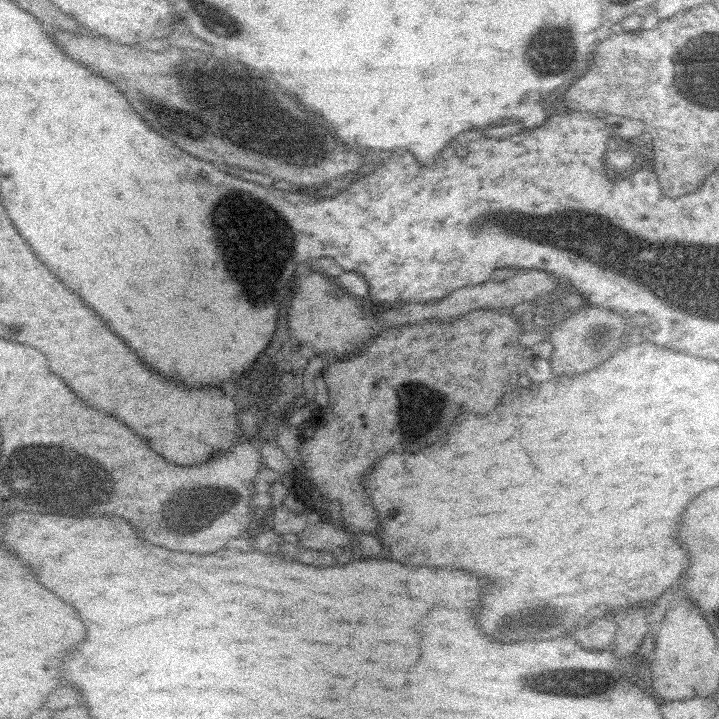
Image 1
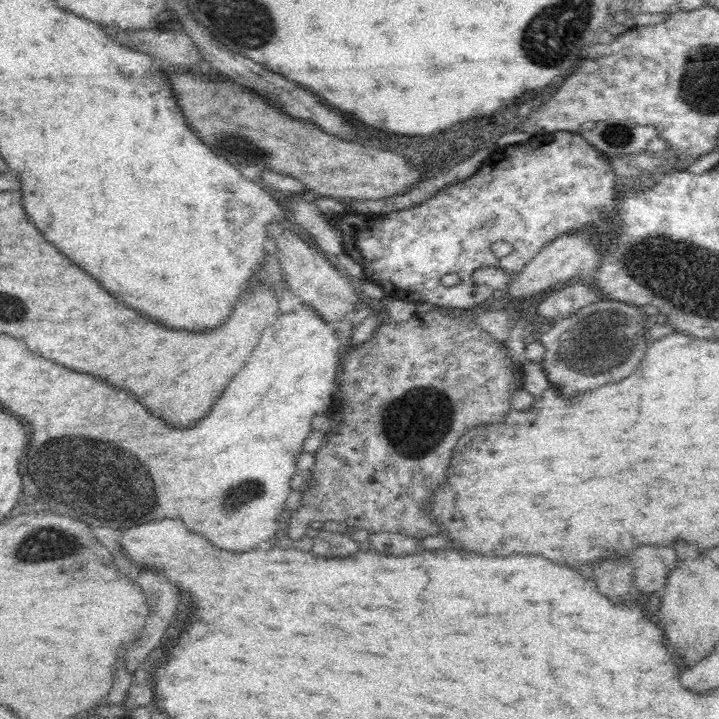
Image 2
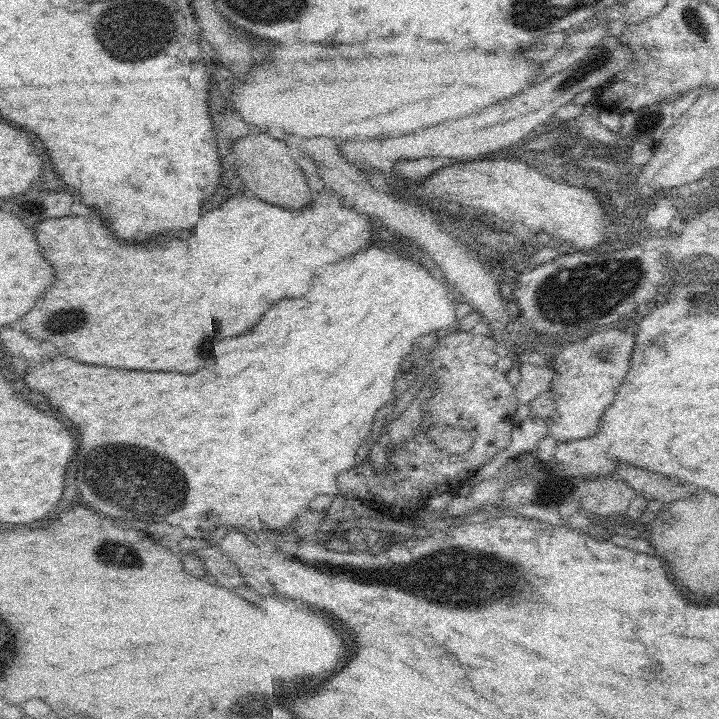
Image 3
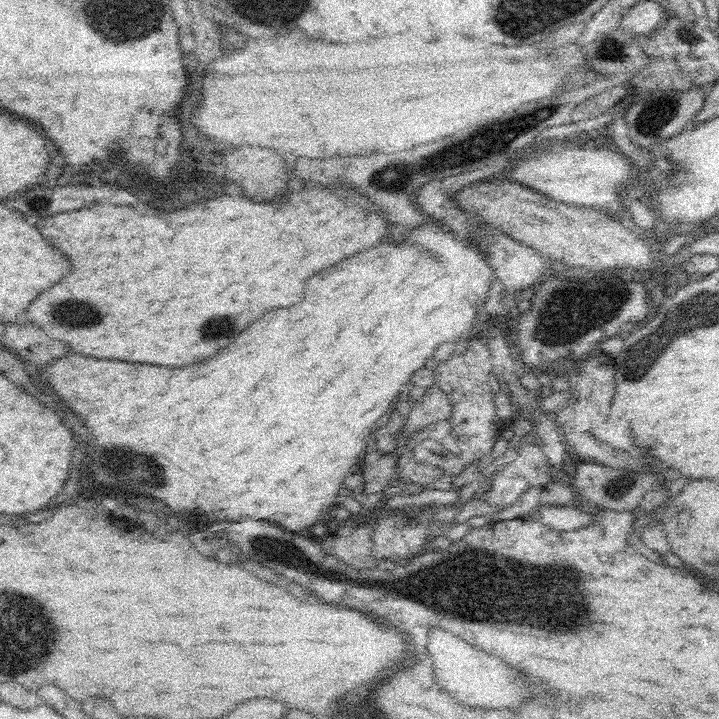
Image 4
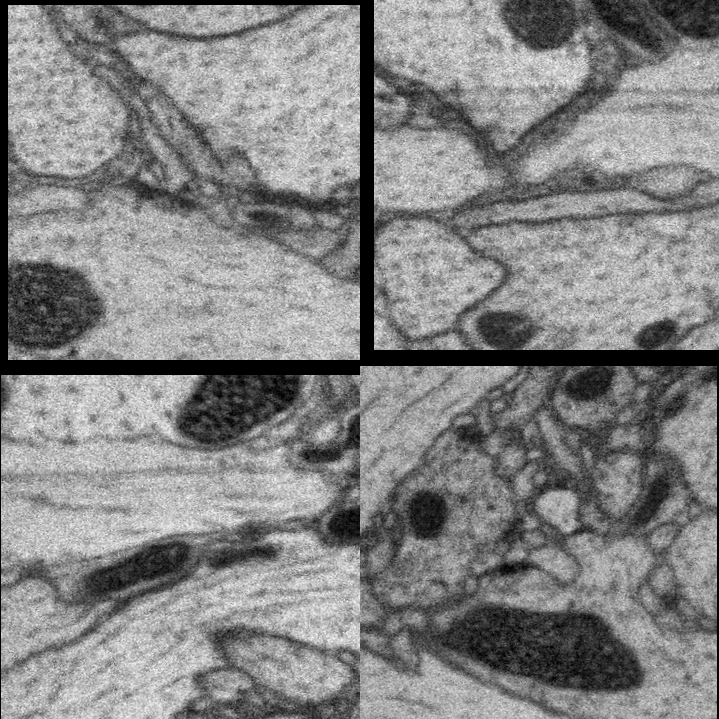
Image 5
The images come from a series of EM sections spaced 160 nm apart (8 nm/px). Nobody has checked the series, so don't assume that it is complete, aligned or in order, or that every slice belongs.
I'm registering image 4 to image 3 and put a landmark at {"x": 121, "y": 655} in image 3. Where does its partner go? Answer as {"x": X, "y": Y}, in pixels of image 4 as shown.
{"x": 131, "y": 644}

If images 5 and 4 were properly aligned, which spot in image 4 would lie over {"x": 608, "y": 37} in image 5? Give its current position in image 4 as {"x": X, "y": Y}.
{"x": 190, "y": 18}

